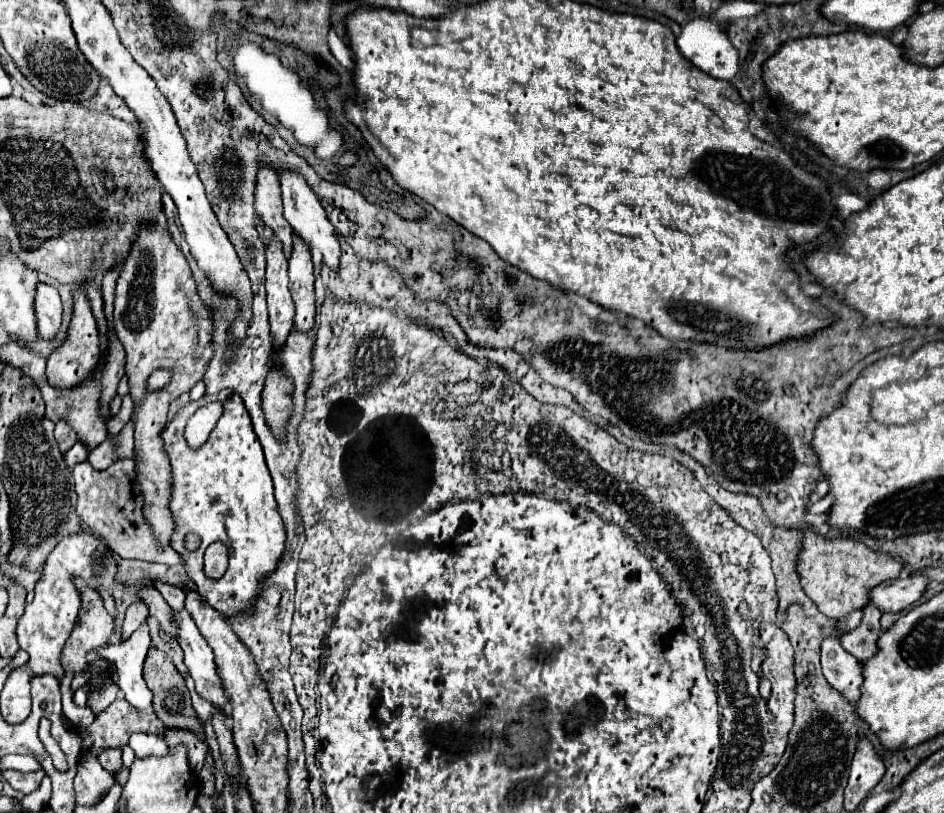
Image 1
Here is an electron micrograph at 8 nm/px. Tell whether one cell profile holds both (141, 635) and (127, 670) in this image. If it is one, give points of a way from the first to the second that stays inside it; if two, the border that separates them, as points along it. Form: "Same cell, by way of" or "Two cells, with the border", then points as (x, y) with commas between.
Same cell, by way of (134, 653)

